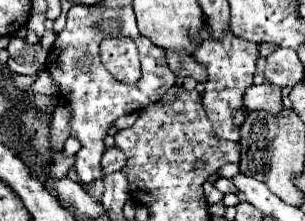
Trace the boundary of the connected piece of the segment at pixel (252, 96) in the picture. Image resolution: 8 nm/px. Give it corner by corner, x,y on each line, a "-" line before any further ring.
264,81
262,85
252,85
244,93
244,107
262,109
262,111
268,111
268,113
280,113
284,109
280,97
282,97
280,89
274,87
272,83

